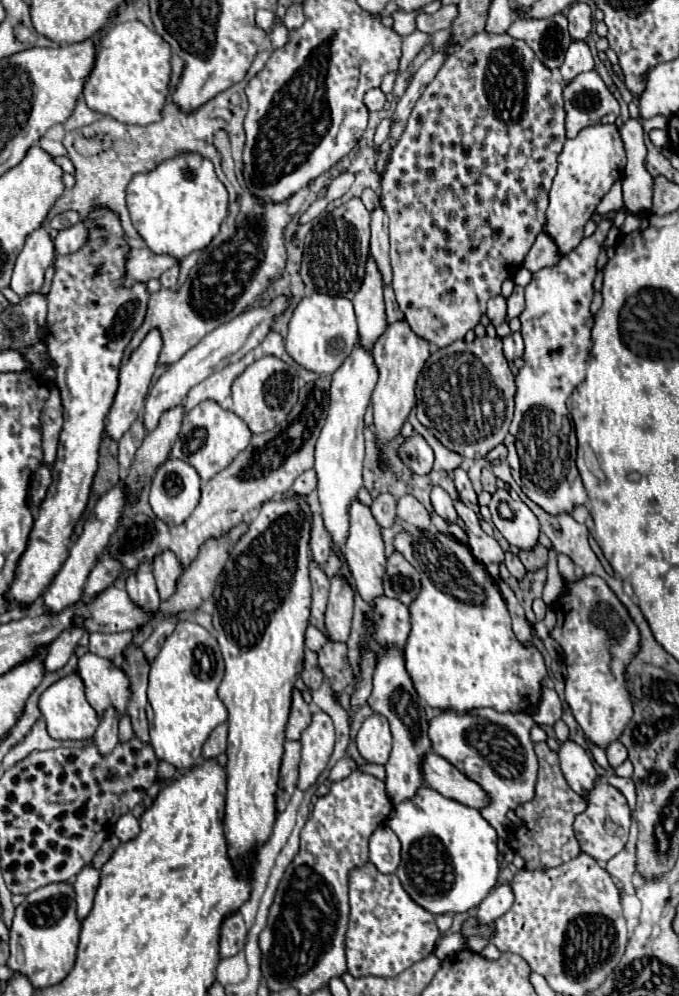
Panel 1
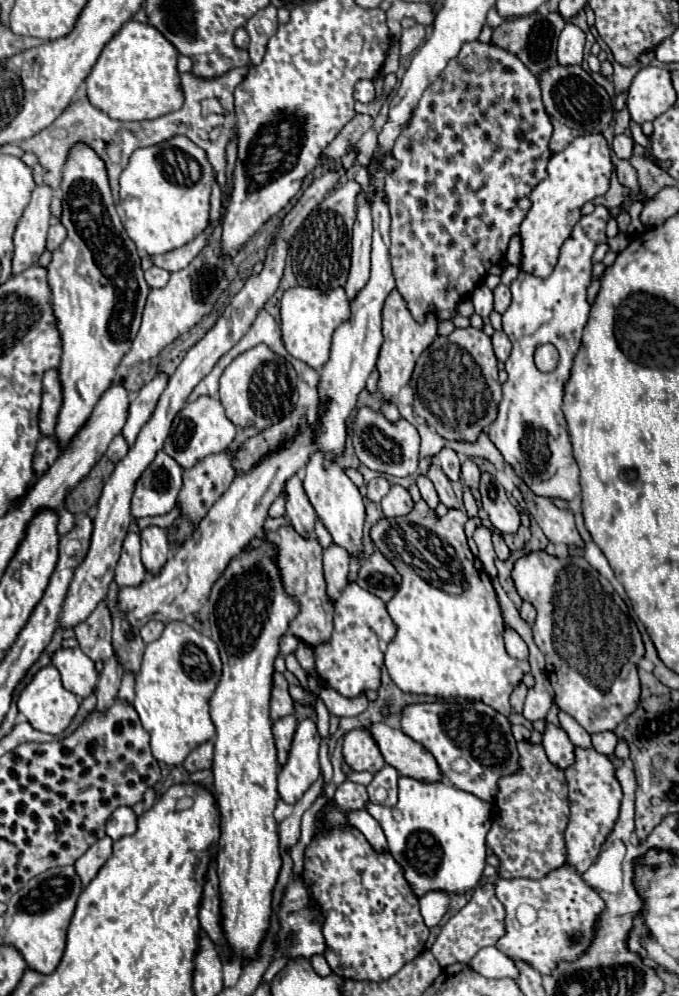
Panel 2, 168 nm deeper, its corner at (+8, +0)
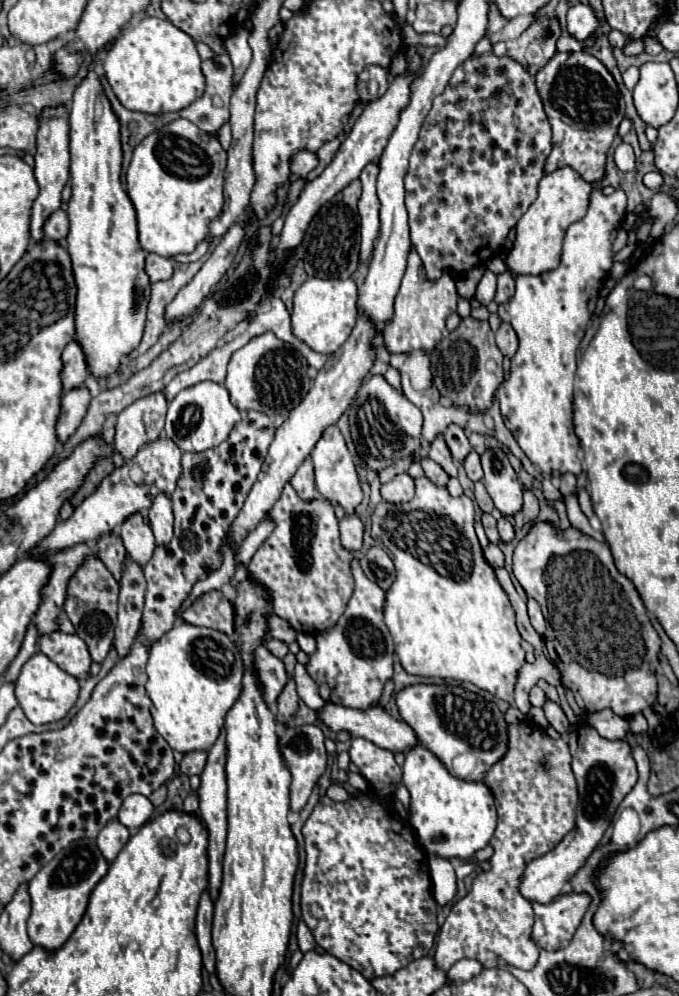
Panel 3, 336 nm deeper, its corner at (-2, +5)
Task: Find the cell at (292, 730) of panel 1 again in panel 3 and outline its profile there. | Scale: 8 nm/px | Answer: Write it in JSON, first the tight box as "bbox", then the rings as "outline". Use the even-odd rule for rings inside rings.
{"bbox":[253,646,289,712],"outline":[[[259,646],[255,650],[255,664],[253,664],[261,688],[263,688],[263,698],[269,706],[271,712],[275,712],[275,702],[279,698],[279,694],[283,692],[283,686],[287,686],[289,682],[289,674],[285,670],[283,660],[279,660],[277,656],[273,656],[265,646]]]}

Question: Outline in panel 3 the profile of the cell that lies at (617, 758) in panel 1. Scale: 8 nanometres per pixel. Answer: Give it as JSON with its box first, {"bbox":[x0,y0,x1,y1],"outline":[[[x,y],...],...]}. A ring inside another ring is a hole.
{"bbox":[587,710,629,740],"outline":[[[601,710],[595,714],[589,714],[587,722],[607,740],[623,740],[629,732],[629,724],[625,718],[613,714],[611,710]]]}

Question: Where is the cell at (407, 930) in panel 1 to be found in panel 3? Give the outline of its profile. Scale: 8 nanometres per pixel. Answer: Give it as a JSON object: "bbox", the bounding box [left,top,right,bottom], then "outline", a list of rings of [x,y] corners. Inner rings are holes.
{"bbox":[301,738,439,980],"outline":[[[353,738],[349,756],[351,762],[359,766],[361,776],[371,784],[373,792],[371,796],[351,796],[347,802],[323,798],[313,808],[303,826],[307,862],[301,888],[301,910],[305,924],[327,954],[349,964],[367,980],[373,980],[377,976],[395,974],[409,962],[429,954],[439,930],[437,904],[433,900],[429,862],[417,848],[411,824],[407,820],[401,822],[385,806],[389,796],[395,792],[395,784],[401,782],[401,768],[393,754],[365,738]]]}

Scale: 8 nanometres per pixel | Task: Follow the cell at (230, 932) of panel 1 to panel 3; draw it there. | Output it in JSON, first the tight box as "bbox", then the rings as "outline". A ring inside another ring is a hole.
{"bbox":[199,732,227,900],"outline":[[[225,732],[217,738],[215,746],[209,750],[205,770],[201,772],[199,788],[199,816],[209,832],[209,894],[211,900],[217,900],[221,886],[221,862],[225,854],[225,836],[227,836],[227,784],[225,784]]]}

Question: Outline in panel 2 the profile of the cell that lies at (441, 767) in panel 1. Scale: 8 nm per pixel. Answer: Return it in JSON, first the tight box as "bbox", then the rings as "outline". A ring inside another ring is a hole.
{"bbox":[367,723,441,781],"outline":[[[371,723],[367,729],[375,739],[385,763],[395,767],[401,775],[425,781],[441,781],[433,755],[417,741],[407,737],[401,729],[391,729],[385,723]]]}

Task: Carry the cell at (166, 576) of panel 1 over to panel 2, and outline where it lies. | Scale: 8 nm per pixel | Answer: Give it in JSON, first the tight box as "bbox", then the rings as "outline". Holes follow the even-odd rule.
{"bbox":[141,525,169,575],"outline":[[[151,525],[141,531],[141,559],[149,573],[157,575],[157,571],[161,571],[161,567],[169,559],[167,529]]]}

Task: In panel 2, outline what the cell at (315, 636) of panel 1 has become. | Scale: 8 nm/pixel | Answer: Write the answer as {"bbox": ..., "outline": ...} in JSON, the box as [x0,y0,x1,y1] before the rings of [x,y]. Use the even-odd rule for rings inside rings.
{"bbox":[279,635,299,657],"outline":[[[283,635],[283,637],[279,639],[279,653],[285,657],[285,655],[293,653],[297,645],[299,645],[299,639],[297,639],[297,637],[293,637],[293,635]]]}

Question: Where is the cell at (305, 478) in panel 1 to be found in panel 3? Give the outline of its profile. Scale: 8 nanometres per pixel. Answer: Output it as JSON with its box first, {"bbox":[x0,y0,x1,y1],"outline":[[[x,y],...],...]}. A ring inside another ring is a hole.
{"bbox":[237,518,275,562],"outline":[[[267,518],[267,520],[263,520],[245,540],[243,540],[243,544],[239,546],[239,550],[237,550],[237,562],[249,562],[251,558],[253,558],[253,554],[257,552],[257,548],[269,538],[269,534],[271,534],[271,530],[275,528],[275,520],[273,518]]]}

